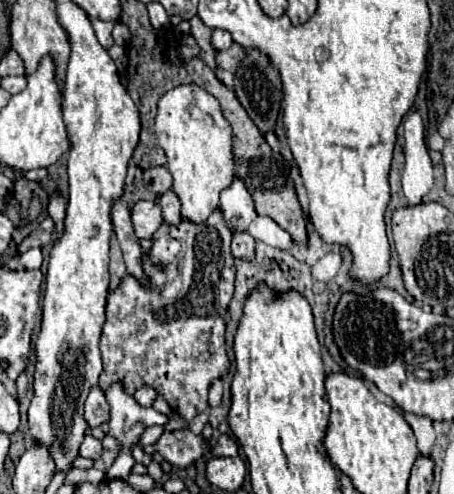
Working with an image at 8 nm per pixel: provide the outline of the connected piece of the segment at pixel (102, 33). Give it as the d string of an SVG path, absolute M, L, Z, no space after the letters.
M92 19L92 27L96 31L96 37L100 41L102 47L110 47L114 41L112 41L112 29L118 21L102 21L102 19Z

